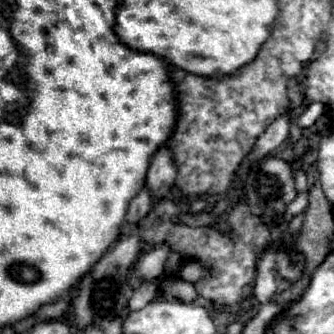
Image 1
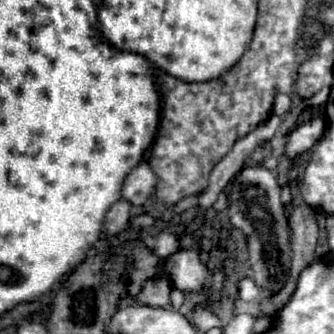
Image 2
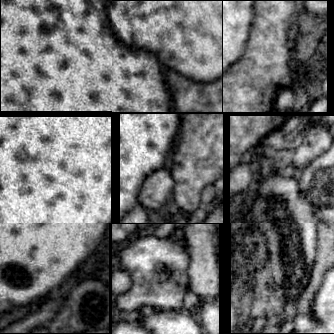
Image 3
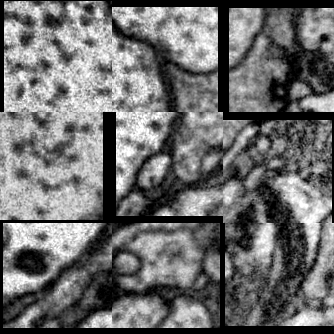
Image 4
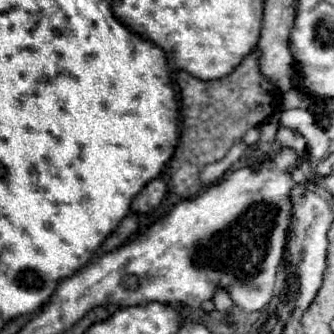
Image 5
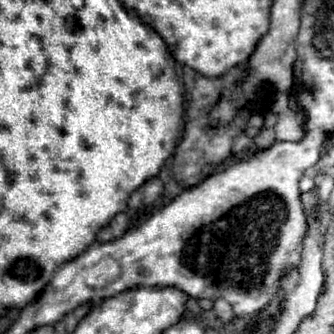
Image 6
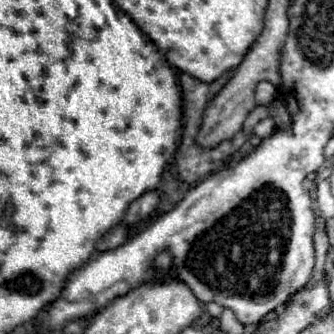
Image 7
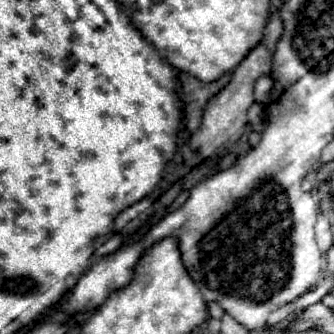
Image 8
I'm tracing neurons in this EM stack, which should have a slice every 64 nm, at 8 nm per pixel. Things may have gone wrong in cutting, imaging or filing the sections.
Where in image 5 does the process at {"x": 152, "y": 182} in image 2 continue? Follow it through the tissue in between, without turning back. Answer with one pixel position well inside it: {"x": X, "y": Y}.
{"x": 151, "y": 196}

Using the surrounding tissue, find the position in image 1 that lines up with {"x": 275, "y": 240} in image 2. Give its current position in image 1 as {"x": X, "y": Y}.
{"x": 294, "y": 237}

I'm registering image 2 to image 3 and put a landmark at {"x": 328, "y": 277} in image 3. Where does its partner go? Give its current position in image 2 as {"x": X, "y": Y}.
{"x": 308, "y": 282}

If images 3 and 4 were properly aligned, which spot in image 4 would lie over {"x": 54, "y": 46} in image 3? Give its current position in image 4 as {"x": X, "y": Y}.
{"x": 58, "y": 37}

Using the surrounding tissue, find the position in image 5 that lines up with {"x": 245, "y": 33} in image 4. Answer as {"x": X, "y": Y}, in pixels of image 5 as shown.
{"x": 245, "y": 40}

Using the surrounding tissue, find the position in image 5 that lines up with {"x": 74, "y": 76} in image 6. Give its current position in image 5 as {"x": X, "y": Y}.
{"x": 70, "y": 86}

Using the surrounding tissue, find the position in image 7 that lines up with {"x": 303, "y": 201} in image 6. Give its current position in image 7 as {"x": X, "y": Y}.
{"x": 304, "y": 201}

